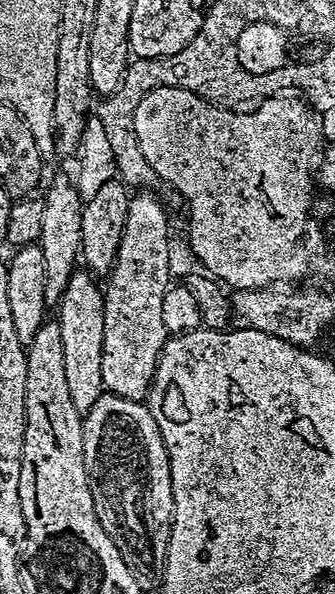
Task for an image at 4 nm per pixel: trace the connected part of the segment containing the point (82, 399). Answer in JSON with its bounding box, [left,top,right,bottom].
[59,270,105,414]

